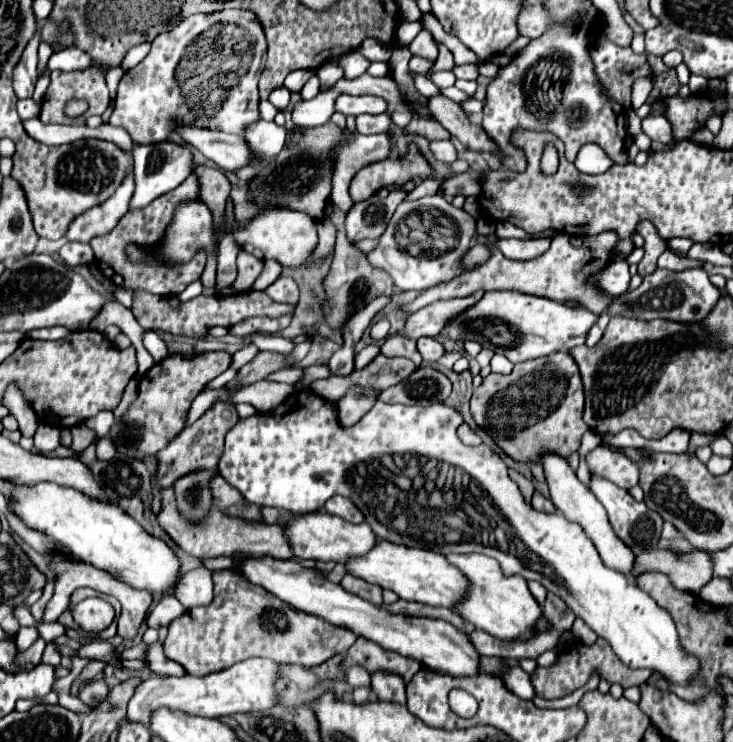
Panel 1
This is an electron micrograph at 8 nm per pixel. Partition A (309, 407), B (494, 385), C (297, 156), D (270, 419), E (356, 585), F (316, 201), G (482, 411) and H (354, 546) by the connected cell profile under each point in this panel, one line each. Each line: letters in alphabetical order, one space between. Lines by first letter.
A D
B G
C F
E
H

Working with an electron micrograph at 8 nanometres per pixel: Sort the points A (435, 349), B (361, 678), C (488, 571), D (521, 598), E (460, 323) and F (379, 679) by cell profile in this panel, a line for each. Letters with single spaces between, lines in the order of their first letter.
A
B
C D
E
F

